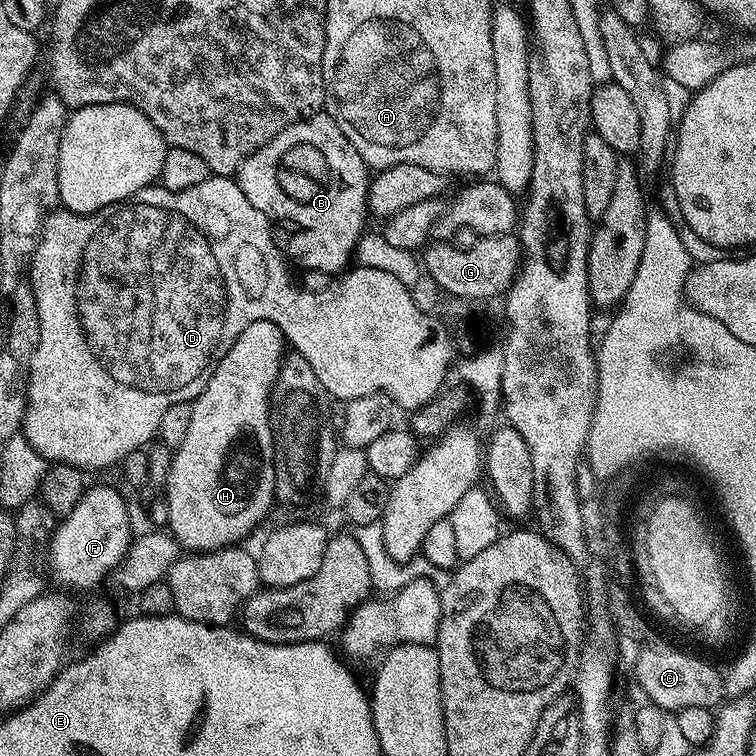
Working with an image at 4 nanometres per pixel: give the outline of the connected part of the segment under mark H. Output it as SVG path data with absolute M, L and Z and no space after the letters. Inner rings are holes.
M263 320L262 322L250 322L242 334L238 334L238 342L226 350L226 354L218 362L206 390L191 401L192 413L190 414L190 427L186 430L186 438L182 438L180 445L172 453L172 465L170 466L168 483L166 485L166 499L168 502L167 531L173 540L180 545L181 549L189 553L214 552L217 548L227 548L241 543L243 536L248 536L264 520L264 515L271 510L276 500L276 479L274 478L274 462L272 461L272 427L268 417L268 399L272 393L274 382L278 378L280 361L286 355L286 341L282 330L274 322Z

